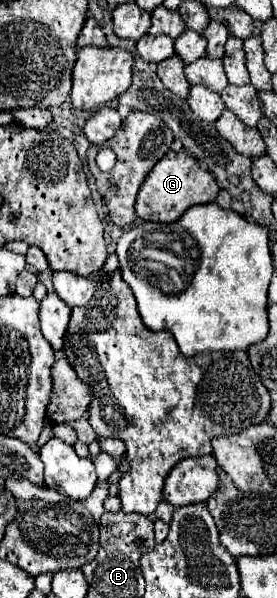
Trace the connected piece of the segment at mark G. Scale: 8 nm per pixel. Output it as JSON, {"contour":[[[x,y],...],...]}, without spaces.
{"contour":[[[170,150],[152,168],[152,172],[146,176],[144,184],[140,186],[140,192],[136,198],[136,214],[142,220],[150,220],[150,222],[160,222],[160,224],[176,222],[190,206],[214,202],[218,196],[218,190],[220,188],[218,188],[214,176],[210,172],[200,170],[198,162],[186,150],[180,150],[180,152]]]}

